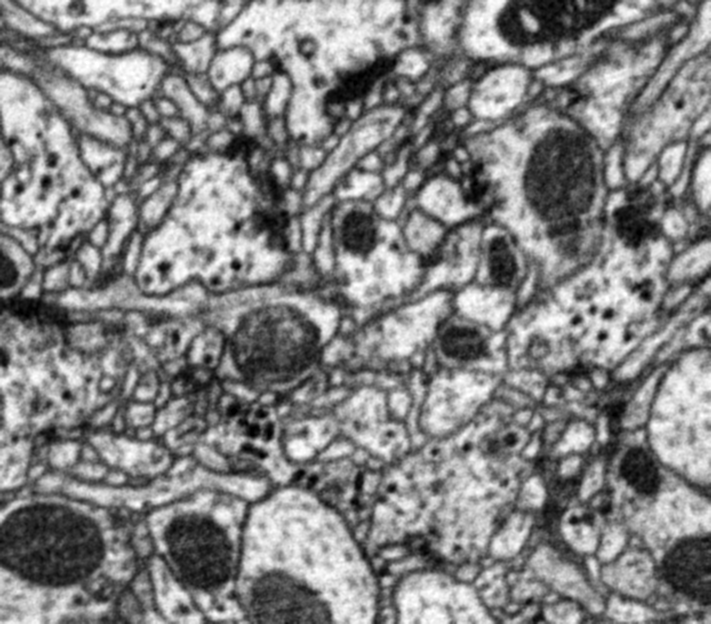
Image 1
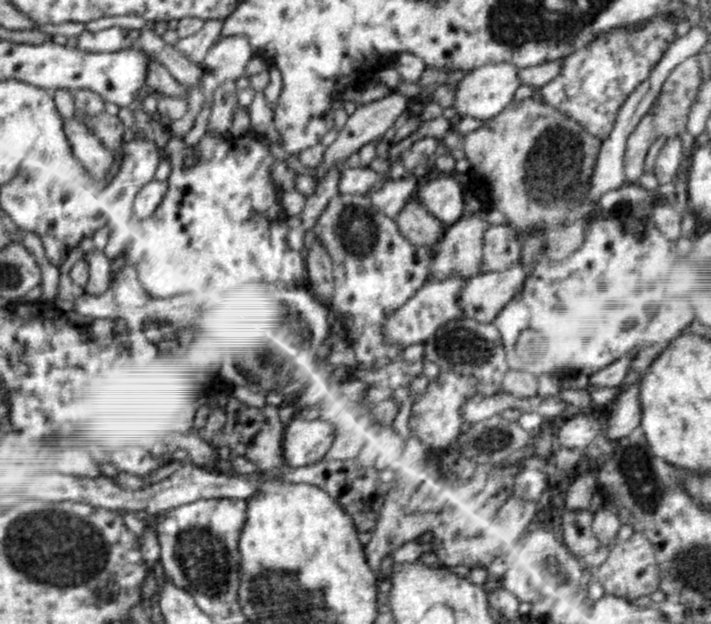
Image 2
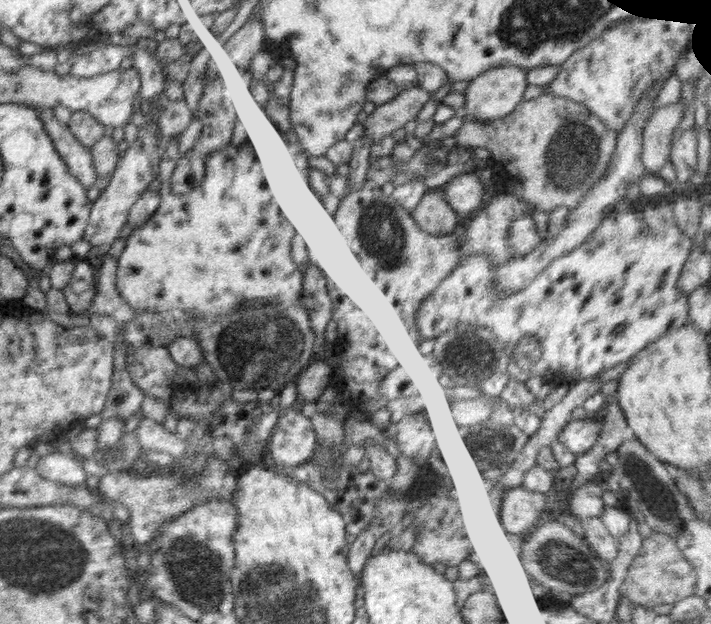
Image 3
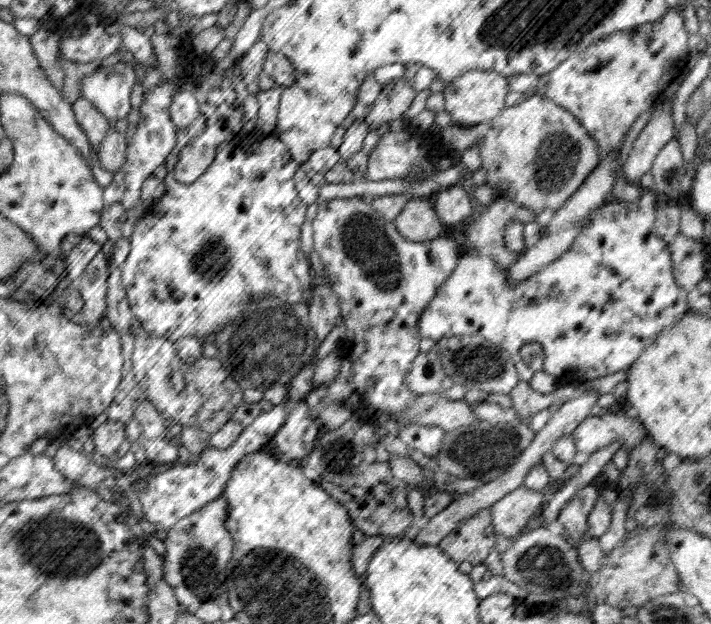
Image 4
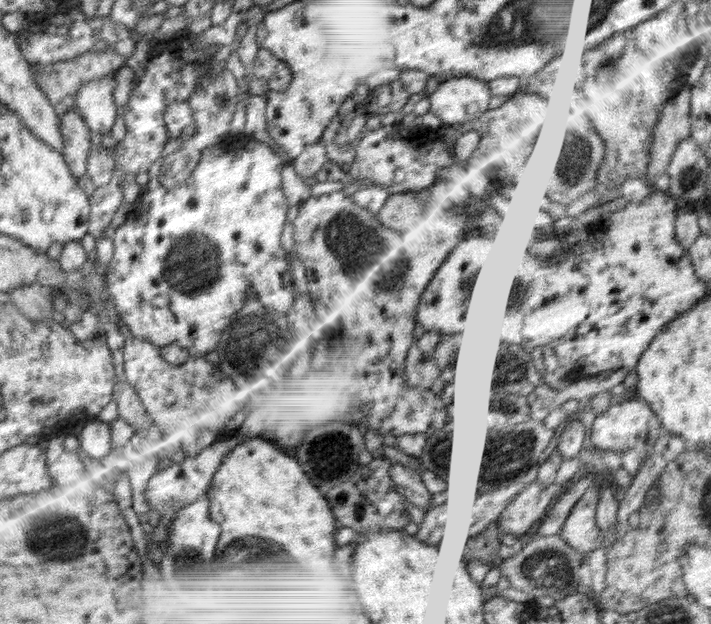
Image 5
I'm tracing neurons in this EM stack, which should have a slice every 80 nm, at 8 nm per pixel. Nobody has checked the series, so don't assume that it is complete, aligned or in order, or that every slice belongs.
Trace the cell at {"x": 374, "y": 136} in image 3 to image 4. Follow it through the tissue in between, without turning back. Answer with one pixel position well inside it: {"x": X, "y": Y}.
{"x": 397, "y": 96}

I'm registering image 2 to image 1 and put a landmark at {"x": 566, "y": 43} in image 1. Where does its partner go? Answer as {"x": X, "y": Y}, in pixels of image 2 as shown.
{"x": 562, "y": 40}

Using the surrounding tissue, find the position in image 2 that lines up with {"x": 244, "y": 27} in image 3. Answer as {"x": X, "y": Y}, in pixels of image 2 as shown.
{"x": 235, "y": 33}

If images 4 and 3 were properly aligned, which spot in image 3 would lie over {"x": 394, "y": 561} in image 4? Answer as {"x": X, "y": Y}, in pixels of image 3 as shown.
{"x": 379, "y": 563}

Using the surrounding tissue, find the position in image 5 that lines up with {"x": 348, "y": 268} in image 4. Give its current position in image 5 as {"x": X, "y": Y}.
{"x": 329, "y": 262}

